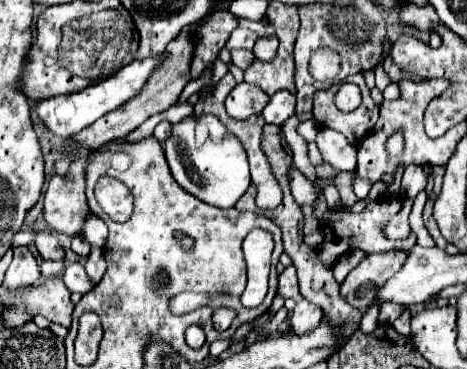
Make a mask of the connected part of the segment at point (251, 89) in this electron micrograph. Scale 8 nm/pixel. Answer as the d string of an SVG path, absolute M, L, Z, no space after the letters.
M243 81L243 83L235 85L235 89L227 95L225 107L231 117L247 119L251 115L261 113L263 107L267 105L267 101L269 101L269 95L265 91Z

